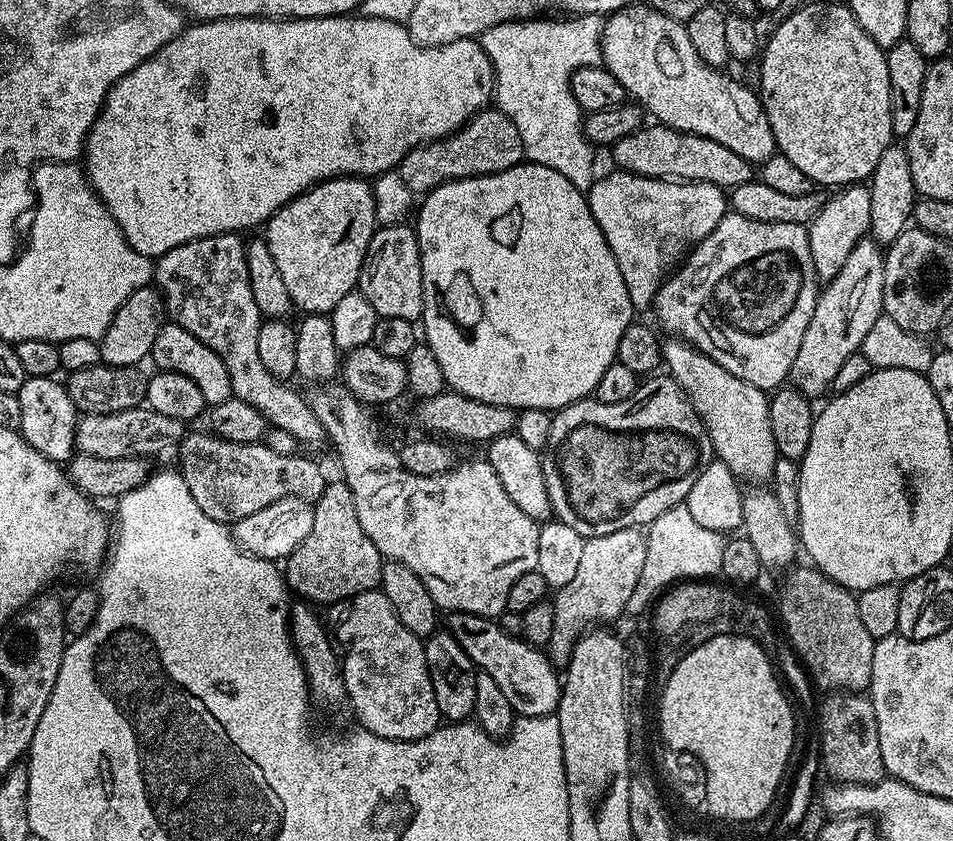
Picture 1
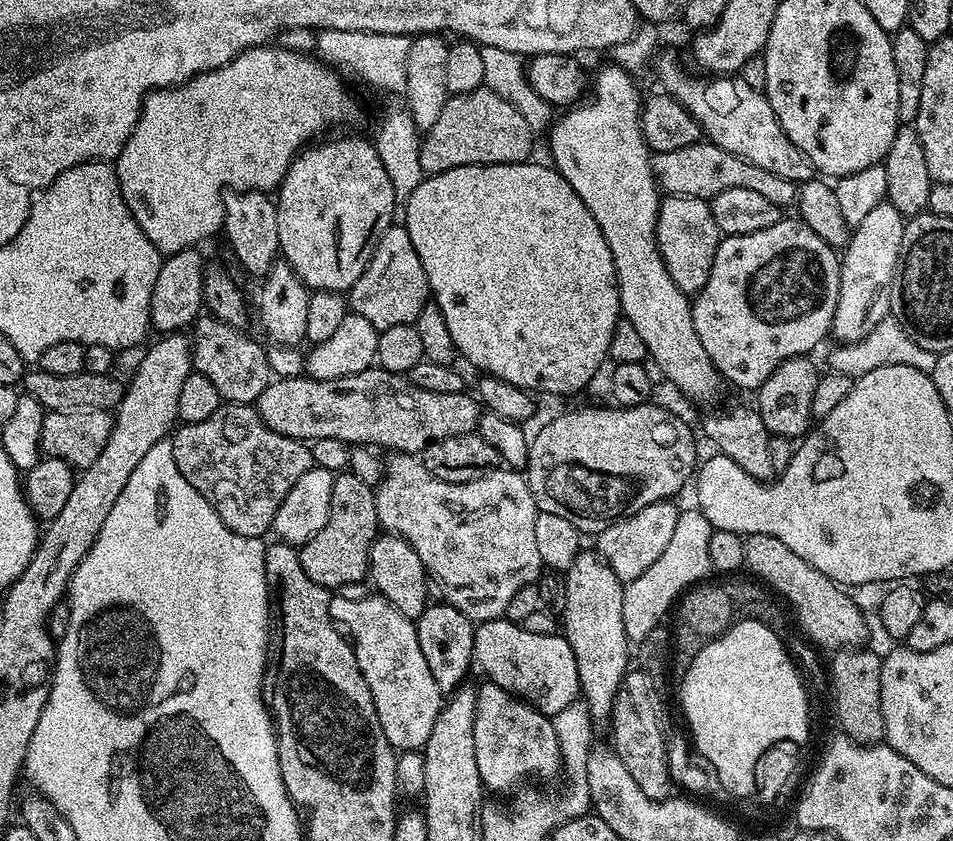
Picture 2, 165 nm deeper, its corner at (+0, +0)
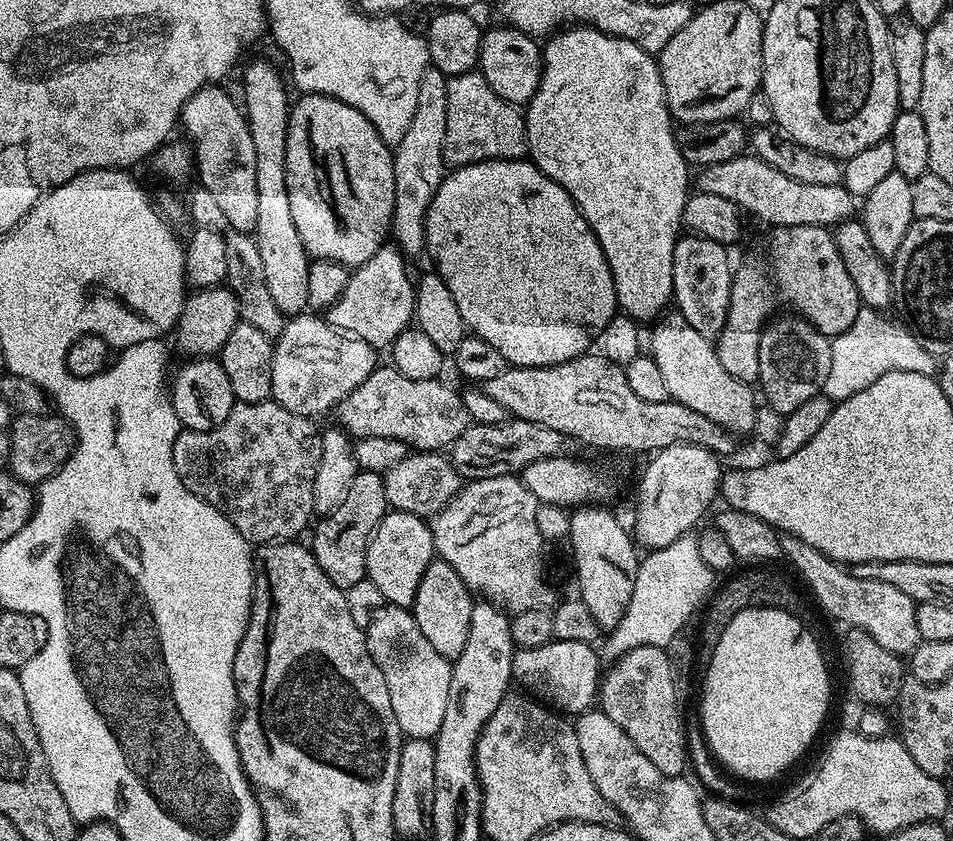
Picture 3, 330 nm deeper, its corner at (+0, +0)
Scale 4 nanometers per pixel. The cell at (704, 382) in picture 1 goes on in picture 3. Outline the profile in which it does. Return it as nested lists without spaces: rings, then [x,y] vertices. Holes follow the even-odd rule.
[[[565,27],[563,30],[549,35],[543,41],[540,85],[531,100],[528,101],[522,117],[524,119],[524,139],[528,141],[527,155],[532,163],[568,191],[570,198],[586,218],[590,230],[598,238],[598,242],[602,246],[602,254],[610,266],[610,274],[614,278],[614,290],[619,311],[625,316],[631,316],[637,322],[655,321],[669,307],[672,300],[672,259],[674,258],[674,246],[678,239],[676,226],[679,227],[684,215],[684,204],[690,195],[690,189],[688,189],[688,184],[690,188],[690,176],[688,180],[690,165],[684,159],[681,145],[678,140],[676,144],[676,136],[672,133],[674,124],[668,114],[657,57],[653,53],[642,50],[626,38],[611,36],[596,28]]]

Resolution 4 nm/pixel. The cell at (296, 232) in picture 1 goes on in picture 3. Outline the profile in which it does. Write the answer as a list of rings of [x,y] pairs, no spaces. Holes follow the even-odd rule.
[[[313,92],[301,95],[301,100],[291,105],[288,113],[288,133],[286,134],[286,158],[284,173],[286,174],[286,194],[290,198],[290,218],[294,218],[294,230],[298,230],[298,238],[302,238],[302,246],[312,260],[333,260],[343,264],[349,270],[355,270],[365,264],[380,248],[385,247],[386,239],[392,225],[394,208],[394,170],[392,169],[392,152],[385,144],[378,130],[363,114],[354,110],[354,106],[346,106],[346,102],[338,102],[338,98],[319,96]]]

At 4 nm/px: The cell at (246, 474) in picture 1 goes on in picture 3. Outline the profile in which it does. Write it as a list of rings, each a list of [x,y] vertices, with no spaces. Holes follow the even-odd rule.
[[[269,398],[262,402],[253,404],[241,404],[239,402],[232,405],[230,414],[226,414],[226,422],[222,422],[214,430],[209,432],[189,432],[182,430],[176,436],[176,441],[172,447],[172,461],[174,470],[178,478],[186,486],[188,492],[193,492],[198,498],[202,498],[210,506],[214,506],[223,516],[228,517],[228,521],[246,537],[253,545],[270,544],[273,542],[292,542],[296,536],[308,524],[308,519],[314,516],[313,506],[315,504],[315,476],[318,474],[319,462],[322,458],[322,436],[321,429],[316,429],[311,419],[306,416],[299,416],[284,409],[283,406]]]

